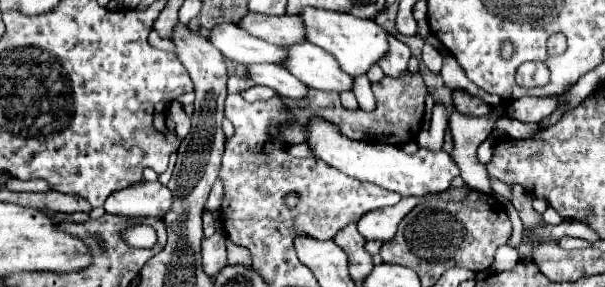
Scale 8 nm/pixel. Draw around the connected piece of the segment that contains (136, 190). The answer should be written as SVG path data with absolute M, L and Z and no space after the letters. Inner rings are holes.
M143 182L123 188L105 202L105 210L123 216L155 216L161 218L171 208L171 190L159 182Z

